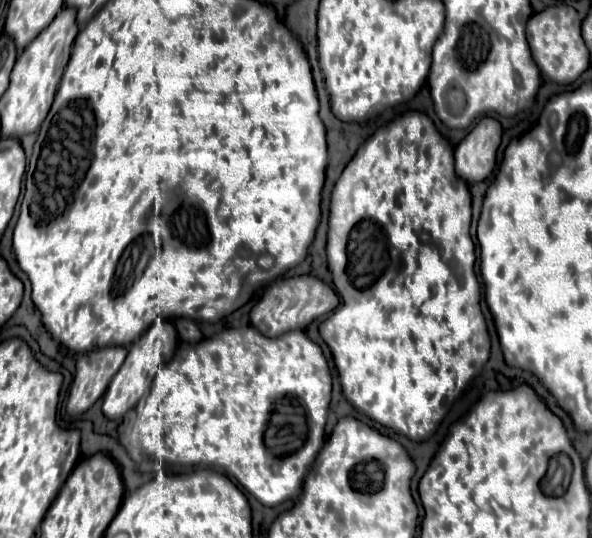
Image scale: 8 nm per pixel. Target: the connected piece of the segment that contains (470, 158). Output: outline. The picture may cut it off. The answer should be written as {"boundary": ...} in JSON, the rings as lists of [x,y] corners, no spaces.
{"boundary":[[[481,118],[455,148],[455,170],[469,184],[485,180],[497,158],[501,144],[501,124],[495,118]]]}

